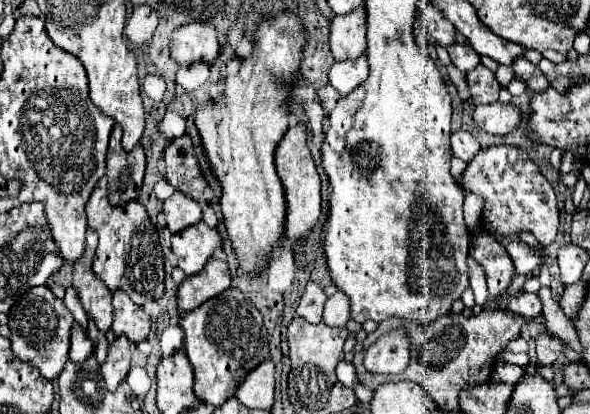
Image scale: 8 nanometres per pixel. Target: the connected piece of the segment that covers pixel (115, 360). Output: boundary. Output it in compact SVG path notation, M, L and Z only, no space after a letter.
M124 336L114 338L114 342L110 344L108 356L102 364L102 376L106 380L108 390L116 390L116 386L126 378L126 374L130 370L132 346L134 344L128 342L128 338L124 338Z

